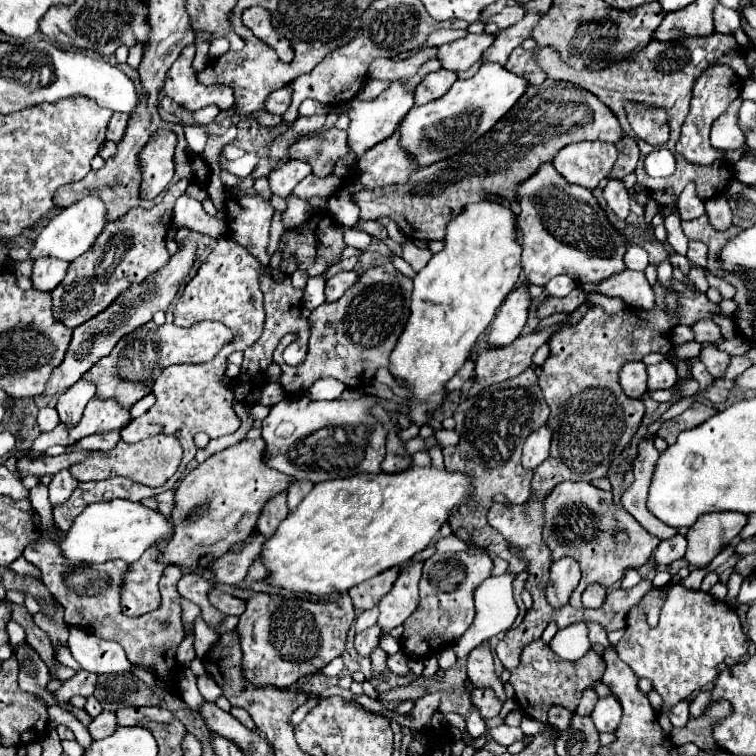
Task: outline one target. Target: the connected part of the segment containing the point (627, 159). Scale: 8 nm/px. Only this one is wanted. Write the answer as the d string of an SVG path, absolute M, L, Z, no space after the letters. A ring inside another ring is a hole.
M625 135L623 145L625 147L617 147L619 157L617 157L609 177L625 177L625 175L633 173L635 167L637 167L637 161L639 161L639 147L637 147L637 143Z

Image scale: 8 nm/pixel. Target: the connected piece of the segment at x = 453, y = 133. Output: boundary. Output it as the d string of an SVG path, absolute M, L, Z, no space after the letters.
M483 63L469 79L457 79L445 97L423 107L413 107L401 121L401 147L425 167L439 159L451 157L467 149L483 133L487 133L525 93L529 81L507 71L499 63Z

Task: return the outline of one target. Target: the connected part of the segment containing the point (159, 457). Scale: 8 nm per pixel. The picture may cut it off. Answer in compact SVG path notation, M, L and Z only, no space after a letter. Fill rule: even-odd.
M158 434L152 438L133 443L133 445L119 441L117 447L111 449L109 453L97 451L87 461L73 465L69 471L77 481L101 481L101 479L123 475L123 477L129 477L137 483L143 483L149 487L159 487L177 471L181 462L183 450L179 441L175 440L178 439L172 435ZM167 453L170 453L170 459L163 459Z

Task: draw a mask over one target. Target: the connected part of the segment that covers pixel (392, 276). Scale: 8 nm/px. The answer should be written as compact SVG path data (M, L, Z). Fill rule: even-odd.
M385 263L361 273L359 281L347 289L339 301L323 303L313 309L309 315L311 337L305 361L297 367L291 367L283 360L284 339L287 347L291 341L295 341L295 335L285 335L273 353L273 363L281 367L279 385L283 391L307 391L317 379L323 377L333 377L349 387L361 387L363 383L369 385L379 367L389 367L391 349L395 349L395 341L399 339L399 333L403 333L403 325L409 317L411 289L411 279L401 275L393 263ZM349 333L353 333L353 341ZM359 333L365 333L365 345Z

